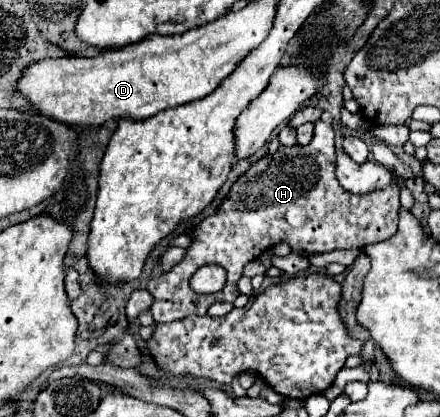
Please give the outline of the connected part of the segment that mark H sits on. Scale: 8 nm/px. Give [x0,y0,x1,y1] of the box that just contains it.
[147,121,399,323]

